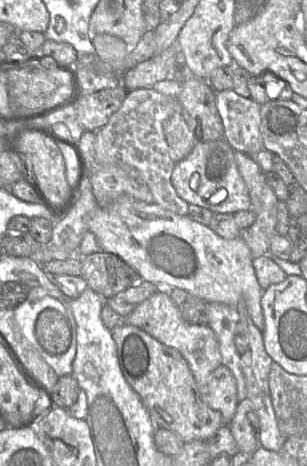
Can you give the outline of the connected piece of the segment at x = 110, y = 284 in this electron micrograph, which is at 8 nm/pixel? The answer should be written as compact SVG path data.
M98 251L82 258L82 277L88 287L108 300L143 279L115 254Z

